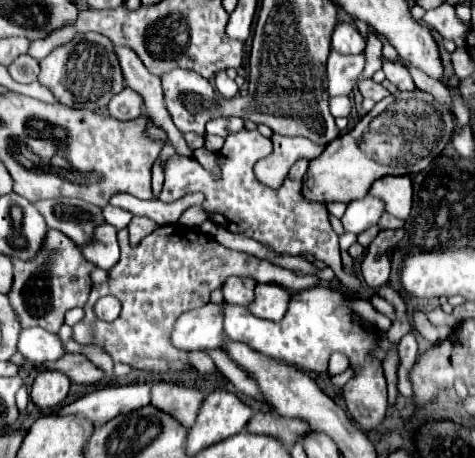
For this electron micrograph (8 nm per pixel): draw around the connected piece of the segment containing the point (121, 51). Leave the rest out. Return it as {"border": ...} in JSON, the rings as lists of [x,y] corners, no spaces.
{"border":[[[114,46],[126,86],[130,86],[134,92],[138,92],[144,100],[146,114],[150,116],[150,124],[158,124],[168,134],[168,142],[178,148],[182,156],[192,156],[192,150],[186,146],[182,132],[174,128],[174,122],[170,120],[170,114],[166,112],[164,100],[162,100],[162,88],[160,88],[160,78],[150,74],[142,60],[138,60],[136,52],[126,46]]]}

